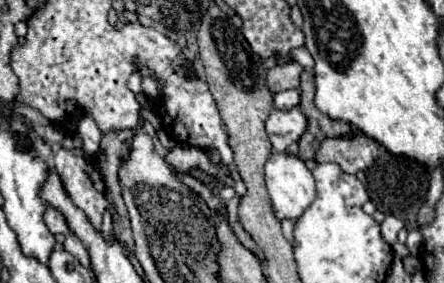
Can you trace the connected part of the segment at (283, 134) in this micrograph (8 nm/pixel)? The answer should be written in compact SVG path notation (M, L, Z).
M293 107L289 111L273 109L265 121L265 127L273 149L281 153L291 143L297 143L299 137L307 131L307 117L299 111L299 107Z

